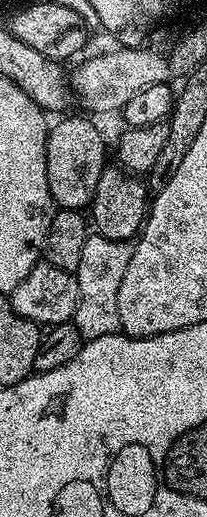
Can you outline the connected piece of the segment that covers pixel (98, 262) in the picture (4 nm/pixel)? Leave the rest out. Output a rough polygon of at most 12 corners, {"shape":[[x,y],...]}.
{"shape":[[90,234],[75,276],[85,341],[120,330],[134,244]]}

